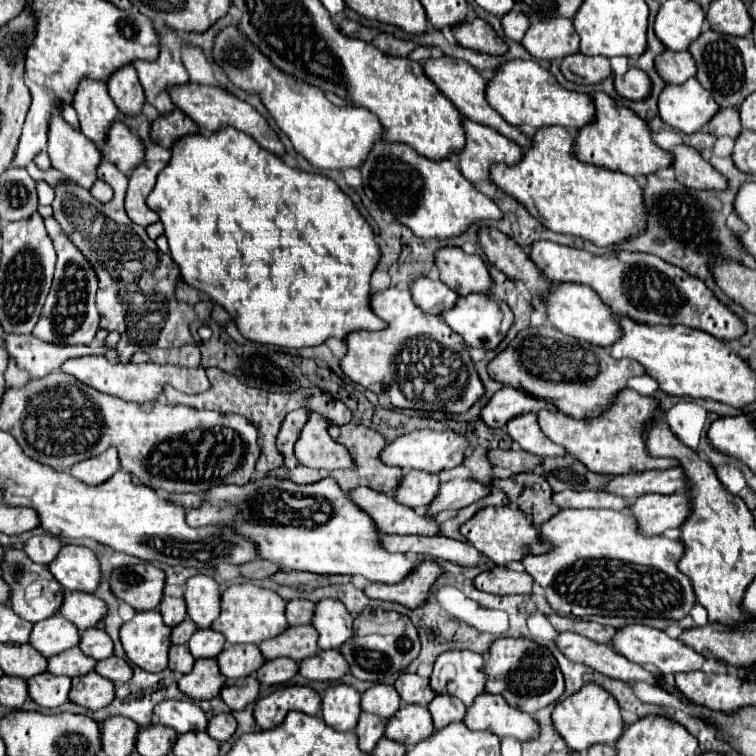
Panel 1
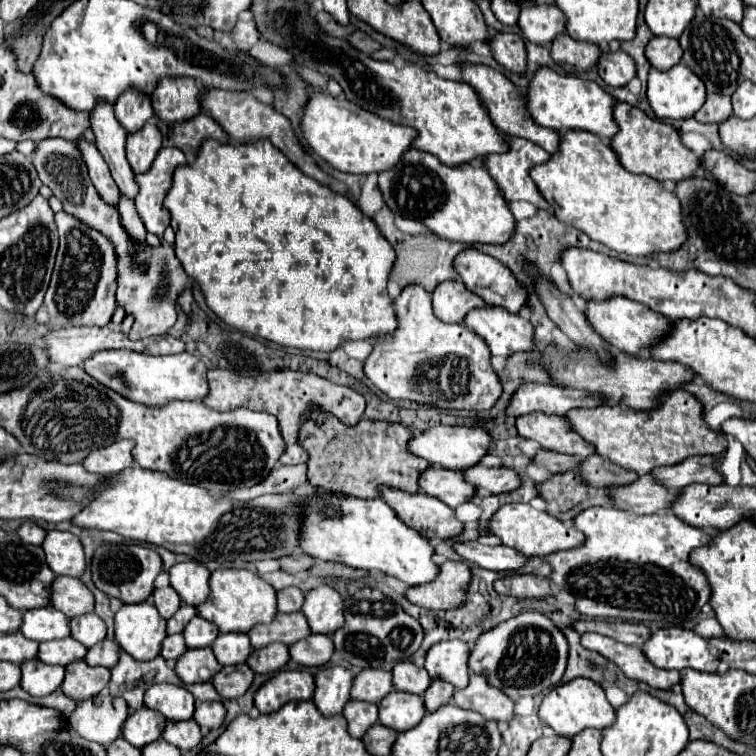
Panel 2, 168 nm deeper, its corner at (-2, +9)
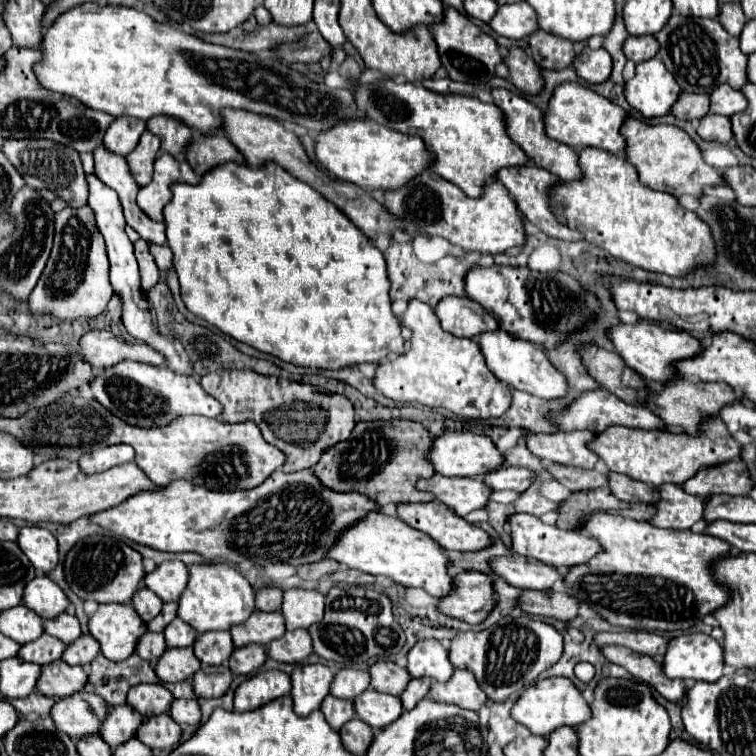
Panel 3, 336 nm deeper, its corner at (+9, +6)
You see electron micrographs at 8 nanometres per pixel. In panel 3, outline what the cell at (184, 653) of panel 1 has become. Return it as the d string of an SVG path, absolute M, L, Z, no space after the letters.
M145 633L141 639L139 639L139 643L137 643L137 655L139 657L143 657L145 661L149 661L149 663L157 663L157 659L161 657L161 653L167 649L167 645L165 645L165 637L163 637L163 633Z

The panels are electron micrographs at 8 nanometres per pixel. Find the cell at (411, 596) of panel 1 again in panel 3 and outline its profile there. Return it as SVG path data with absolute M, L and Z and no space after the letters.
M463 571L453 577L453 593L439 599L437 609L465 623L481 623L493 607L493 587L489 575Z

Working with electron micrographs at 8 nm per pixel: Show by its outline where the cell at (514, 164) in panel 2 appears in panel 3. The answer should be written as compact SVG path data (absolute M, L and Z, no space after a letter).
M527 163L527 165L519 165L519 167L499 169L495 177L497 177L497 181L501 181L501 183L507 187L507 191L509 191L509 195L513 197L513 201L517 203L519 211L521 211L523 215L527 215L527 219L529 219L531 223L535 223L545 235L555 237L555 239L561 239L561 237L563 237L563 241L577 241L577 239L581 239L581 233L579 233L579 231L573 231L573 229L561 225L561 223L555 219L553 211L549 209L549 203L547 203L549 189L559 181L553 173L549 173L549 171L543 169L543 167L537 167L537 165Z

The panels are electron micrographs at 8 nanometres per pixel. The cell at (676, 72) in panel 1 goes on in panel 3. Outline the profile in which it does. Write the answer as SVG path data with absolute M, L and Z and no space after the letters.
M629 37L623 45L623 51L629 59L633 59L635 63L647 61L651 57L657 55L657 39L655 37Z

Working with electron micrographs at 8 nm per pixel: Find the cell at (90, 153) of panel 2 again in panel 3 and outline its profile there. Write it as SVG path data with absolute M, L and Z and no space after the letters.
M87 175L87 183L89 183L89 207L93 209L97 227L101 231L101 235L105 237L105 243L107 243L107 255L109 255L109 261L111 261L111 285L113 285L115 293L121 295L123 323L125 323L127 331L133 337L137 337L137 339L145 341L147 345L151 345L153 349L157 349L159 353L163 353L173 371L177 371L181 375L193 375L191 361L189 361L183 345L175 337L163 337L151 323L147 301L145 301L145 295L143 295L141 285L139 285L139 269L137 269L137 261L135 261L135 255L133 255L133 243L125 235L125 219L123 219L123 211L121 211L117 193L113 193L113 189L109 189L95 175Z

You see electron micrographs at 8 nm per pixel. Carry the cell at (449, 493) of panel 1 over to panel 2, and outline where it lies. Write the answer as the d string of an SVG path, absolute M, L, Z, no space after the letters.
M474 466L468 472L464 472L464 478L468 482L476 482L478 490L486 490L492 494L502 494L502 492L512 492L522 486L522 480L516 470L512 468L488 468L488 466Z

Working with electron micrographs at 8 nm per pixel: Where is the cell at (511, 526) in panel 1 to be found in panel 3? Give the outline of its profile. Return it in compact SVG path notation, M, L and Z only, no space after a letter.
M515 513L509 515L507 519L509 525L509 535L511 535L511 551L523 557L533 557L537 561L543 561L547 565L553 565L557 569L567 569L571 565L587 563L595 553L601 551L601 545L585 535L581 529L559 529L555 525L543 523L539 517L525 515L525 513Z

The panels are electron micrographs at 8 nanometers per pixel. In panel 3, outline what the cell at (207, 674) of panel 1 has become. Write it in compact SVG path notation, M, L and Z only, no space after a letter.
M191 647L167 649L159 657L155 665L155 673L163 683L179 683L179 681L191 679L199 667L201 667L201 661L195 657Z

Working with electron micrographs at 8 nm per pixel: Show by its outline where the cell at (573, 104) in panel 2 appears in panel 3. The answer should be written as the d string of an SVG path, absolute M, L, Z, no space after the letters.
M567 81L561 83L553 89L553 95L547 103L547 109L543 111L543 123L545 123L545 133L551 139L557 139L573 149L583 149L583 147L597 147L605 149L611 153L623 153L625 151L625 139L619 133L621 121L627 117L627 113L611 103L609 99L597 95L595 91L583 87L581 83Z

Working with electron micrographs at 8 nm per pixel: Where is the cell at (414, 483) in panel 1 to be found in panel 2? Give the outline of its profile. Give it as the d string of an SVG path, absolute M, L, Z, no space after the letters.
M430 466L420 476L420 490L430 496L436 496L450 508L458 508L460 504L466 504L476 496L476 488L464 480L462 472L436 466Z

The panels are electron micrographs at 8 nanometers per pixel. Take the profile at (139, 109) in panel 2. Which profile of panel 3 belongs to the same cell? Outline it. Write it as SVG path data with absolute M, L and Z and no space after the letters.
M117 117L113 125L109 125L105 133L105 147L119 155L127 155L135 149L141 133L145 131L145 121L137 121L131 117Z

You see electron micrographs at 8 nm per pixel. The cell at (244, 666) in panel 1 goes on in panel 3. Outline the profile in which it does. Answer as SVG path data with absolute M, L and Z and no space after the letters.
M213 631L213 633L199 635L193 649L201 663L221 665L231 657L231 653L235 651L235 645L229 631Z

